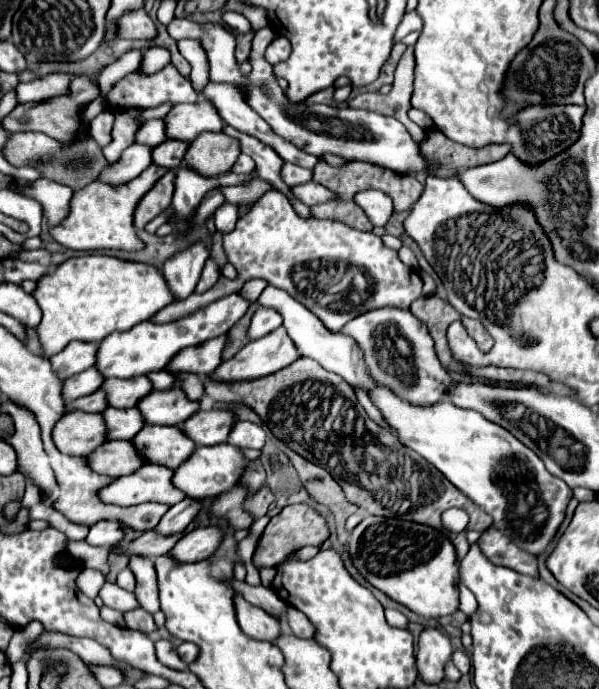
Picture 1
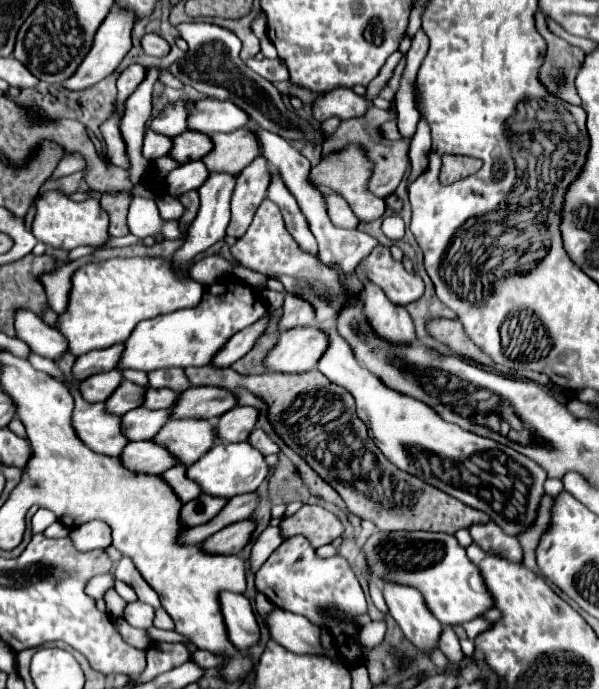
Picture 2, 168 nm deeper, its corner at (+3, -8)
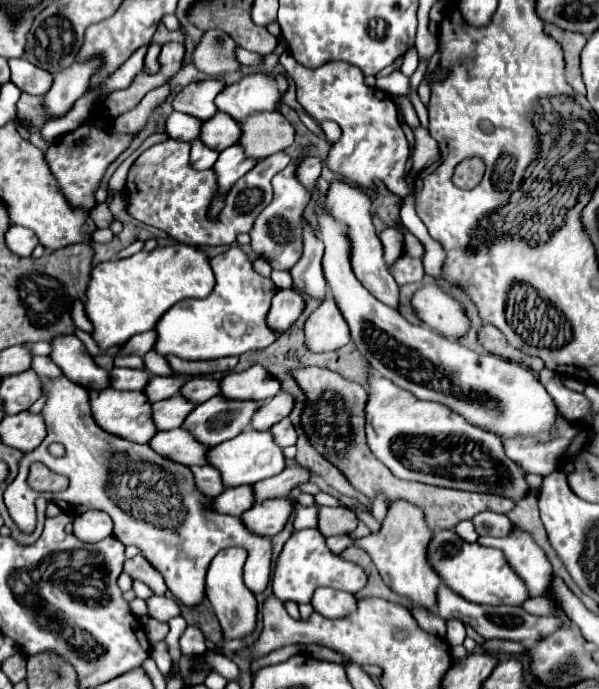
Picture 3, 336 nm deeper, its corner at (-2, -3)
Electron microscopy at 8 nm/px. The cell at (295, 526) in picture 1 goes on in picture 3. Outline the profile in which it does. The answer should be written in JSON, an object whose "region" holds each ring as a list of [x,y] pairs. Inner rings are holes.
{"region":[[[318,507],[318,531],[324,537],[340,535],[340,533],[352,533],[358,525],[358,517],[346,509],[346,507]]]}

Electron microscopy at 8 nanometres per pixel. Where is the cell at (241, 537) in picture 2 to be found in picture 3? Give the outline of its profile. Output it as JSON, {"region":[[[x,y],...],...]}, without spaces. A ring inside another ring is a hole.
{"region":[[[266,499],[264,503],[256,503],[250,511],[240,515],[242,523],[254,531],[254,535],[274,537],[284,525],[294,507],[294,501],[288,499]]]}

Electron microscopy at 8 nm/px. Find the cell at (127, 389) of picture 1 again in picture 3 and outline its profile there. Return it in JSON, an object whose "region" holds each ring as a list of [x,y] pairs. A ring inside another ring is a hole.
{"region":[[[192,377],[184,381],[180,387],[180,393],[184,399],[190,399],[192,403],[202,403],[214,395],[218,395],[218,381],[216,379],[206,379],[206,377]]]}

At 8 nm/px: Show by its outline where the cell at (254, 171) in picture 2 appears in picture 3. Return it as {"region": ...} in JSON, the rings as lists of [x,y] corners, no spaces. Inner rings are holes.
{"region":[[[168,139],[148,147],[146,151],[140,153],[140,157],[128,171],[126,193],[130,197],[130,215],[136,221],[158,227],[170,233],[176,241],[196,247],[232,245],[240,233],[248,233],[252,229],[256,215],[260,215],[260,211],[272,201],[272,187],[270,187],[272,177],[290,163],[290,157],[284,151],[260,159],[254,165],[254,169],[250,169],[242,179],[238,179],[238,183],[228,193],[224,211],[212,223],[206,211],[216,191],[216,174],[213,169],[194,171],[188,163],[188,155],[190,143],[186,141]]]}

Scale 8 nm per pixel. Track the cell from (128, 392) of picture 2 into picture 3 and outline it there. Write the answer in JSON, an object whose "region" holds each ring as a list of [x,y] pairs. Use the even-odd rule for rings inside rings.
{"region":[[[150,375],[150,383],[144,387],[144,395],[146,399],[150,399],[150,403],[168,399],[172,395],[176,395],[182,387],[182,381],[178,377],[156,377]]]}

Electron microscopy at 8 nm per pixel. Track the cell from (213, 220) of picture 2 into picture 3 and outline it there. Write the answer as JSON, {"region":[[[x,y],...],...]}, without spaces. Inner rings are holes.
{"region":[[[236,145],[228,147],[228,149],[224,149],[220,153],[218,161],[212,167],[214,173],[216,173],[216,193],[214,193],[214,199],[212,199],[210,209],[208,209],[208,217],[210,219],[216,219],[222,213],[222,207],[224,207],[228,191],[254,165],[256,165],[256,161],[244,157],[244,151],[240,147],[236,147]]]}

